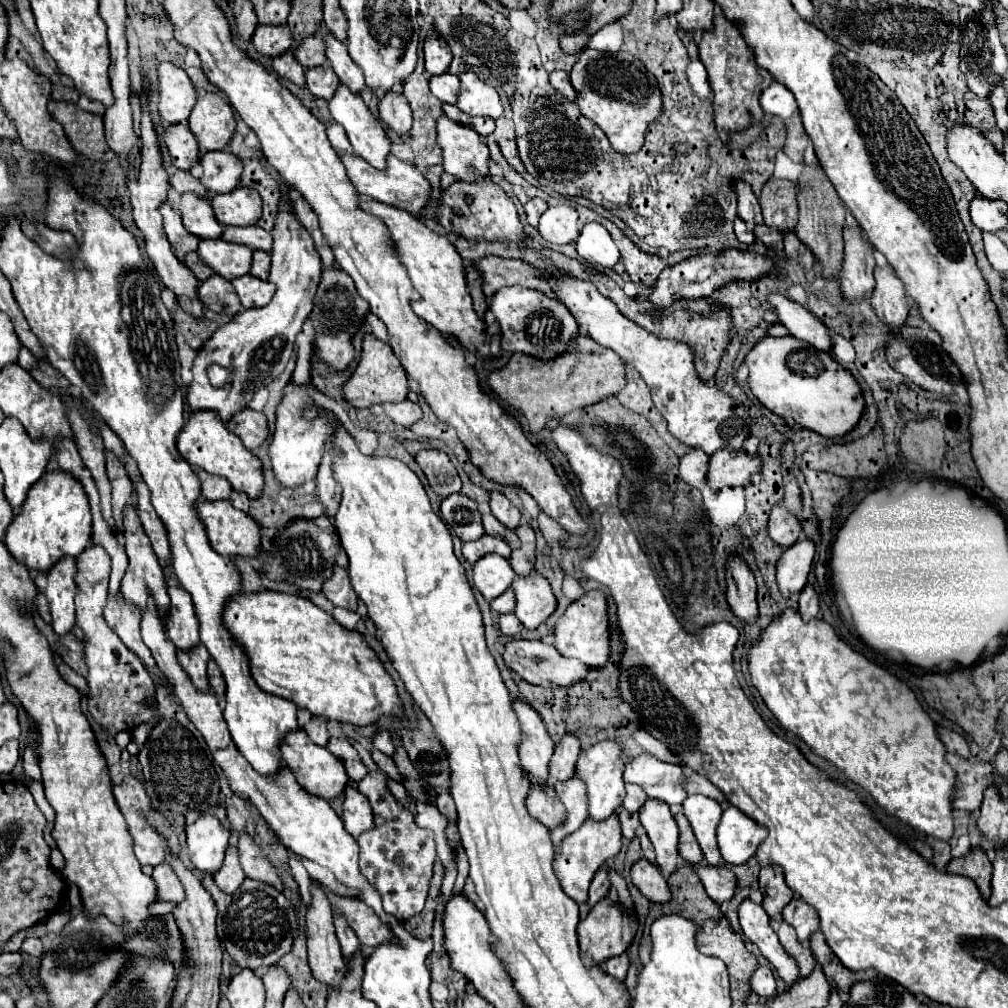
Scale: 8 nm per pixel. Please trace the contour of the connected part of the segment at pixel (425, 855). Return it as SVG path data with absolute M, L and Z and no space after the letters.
M370 772L358 782L362 792L374 810L374 830L360 834L360 870L366 880L380 892L384 910L396 916L400 922L412 918L424 908L428 884L432 878L432 866L436 860L434 836L422 830L414 822L414 806L404 808L386 788L384 772Z

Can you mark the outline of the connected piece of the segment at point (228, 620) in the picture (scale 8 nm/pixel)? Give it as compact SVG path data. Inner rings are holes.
M258 590L252 594L230 596L224 610L222 622L232 634L234 642L246 652L250 660L250 672L258 688L268 694L282 696L300 708L308 708L314 716L326 720L350 722L350 724L370 724L382 714L396 716L402 712L402 704L390 674L384 670L376 652L366 644L364 636L358 632L344 630L332 616L320 610L312 600L298 594L286 594L276 590Z

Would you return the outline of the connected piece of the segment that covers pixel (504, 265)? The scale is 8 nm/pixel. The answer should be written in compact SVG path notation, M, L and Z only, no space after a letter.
M484 256L474 262L474 268L482 274L482 290L490 298L504 286L526 286L554 296L548 282L538 278L538 272L524 260L506 260L500 256Z

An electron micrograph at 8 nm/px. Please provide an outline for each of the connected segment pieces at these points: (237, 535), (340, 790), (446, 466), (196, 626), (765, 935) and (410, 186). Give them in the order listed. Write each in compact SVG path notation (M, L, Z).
M196 500L194 510L198 512L200 522L206 528L210 546L222 554L222 556L258 556L258 546L260 546L260 532L258 524L252 516L248 516L242 510L236 510L228 500Z
M298 730L298 734L286 736L286 742L282 744L282 760L286 762L290 772L296 776L298 784L312 796L332 800L332 798L338 798L344 794L346 784L348 784L348 774L342 766L342 760L336 758L334 754L330 754L326 748L314 746L314 742L310 742L310 738L306 738L304 730Z
M420 450L416 454L416 462L422 468L422 472L428 478L428 484L432 486L432 490L436 494L440 494L442 498L460 492L462 482L460 476L454 468L454 464L450 462L448 454L442 450Z
M168 588L170 612L166 634L178 650L194 650L200 644L200 622L192 598L182 588Z
M746 898L738 908L738 916L740 916L740 926L744 936L760 948L762 956L776 968L778 976L786 982L786 986L792 986L798 980L798 966L782 950L782 944L778 942L774 930L770 930L768 924L770 918L762 908L762 904L756 904L750 898Z
M346 154L342 156L342 164L346 166L346 172L348 172L348 178L350 182L354 184L354 188L364 194L364 196L370 196L374 200L380 200L384 204L392 204L392 206L398 206L402 210L408 210L410 214L418 216L422 206L426 204L428 196L430 196L430 184L428 180L420 174L420 170L408 162L402 162L398 160L396 156L388 156L386 158L386 168L384 170L378 170L378 168L372 168L364 158L360 156L352 156L352 154Z

